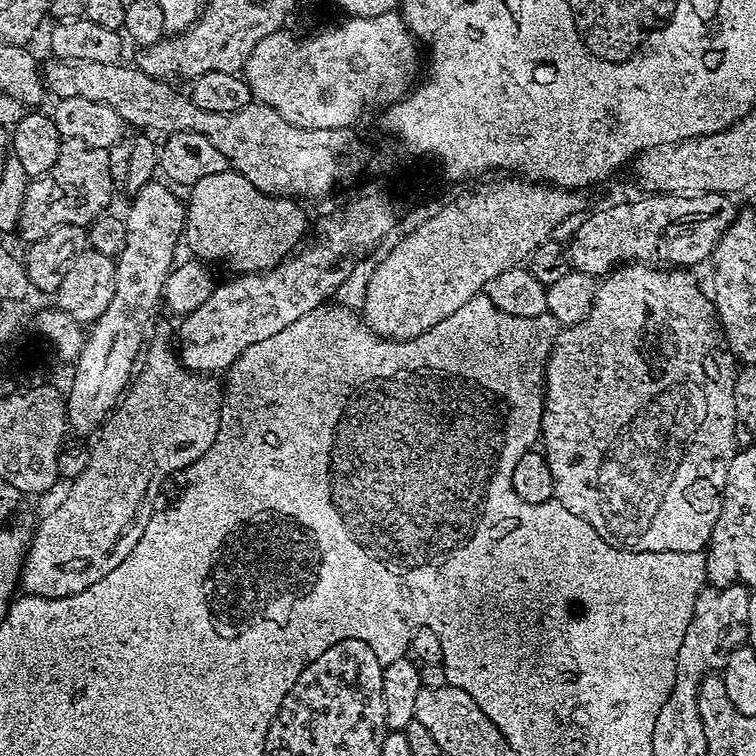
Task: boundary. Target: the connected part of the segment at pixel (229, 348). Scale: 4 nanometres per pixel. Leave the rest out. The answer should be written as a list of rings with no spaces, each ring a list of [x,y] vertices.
[[[260,272],[241,273],[232,279],[236,280],[219,283],[217,288],[211,292],[210,297],[206,298],[206,302],[181,319],[178,332],[180,346],[178,355],[184,367],[193,372],[220,374],[227,371],[247,347],[278,334],[279,331],[302,318],[302,315],[310,312],[309,308],[284,308],[284,312],[280,312],[280,304],[264,304],[262,302],[264,298],[260,294]]]

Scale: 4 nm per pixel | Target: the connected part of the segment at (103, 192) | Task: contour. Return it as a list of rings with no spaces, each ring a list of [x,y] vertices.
[[[64,140],[58,162],[54,162],[46,174],[35,177],[28,185],[19,231],[24,232],[25,241],[31,242],[42,235],[42,230],[63,224],[88,226],[109,211],[112,191],[114,185],[110,178],[108,149],[86,146],[86,142],[77,140]]]

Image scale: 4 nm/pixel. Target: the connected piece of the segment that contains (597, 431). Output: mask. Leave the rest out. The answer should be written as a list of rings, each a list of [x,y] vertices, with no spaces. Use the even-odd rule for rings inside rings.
[[[639,262],[622,264],[619,268],[613,268],[607,276],[603,277],[603,279],[597,283],[596,297],[592,303],[590,314],[586,314],[586,318],[582,322],[565,327],[563,331],[557,335],[556,342],[552,345],[552,353],[548,355],[548,362],[544,365],[544,417],[540,423],[540,431],[542,433],[542,451],[548,458],[550,474],[554,478],[554,490],[556,491],[554,498],[559,504],[566,506],[566,510],[570,510],[570,514],[578,514],[578,518],[586,521],[606,543],[615,548],[622,548],[625,552],[704,552],[708,547],[708,539],[712,536],[714,522],[718,522],[720,502],[724,490],[724,483],[726,482],[728,467],[730,466],[733,456],[735,456],[738,451],[738,443],[736,444],[738,425],[736,422],[736,407],[734,406],[734,382],[736,381],[738,371],[738,361],[736,357],[728,351],[728,341],[724,338],[720,321],[716,315],[716,309],[713,301],[710,299],[709,293],[707,291],[704,293],[703,290],[696,285],[695,278],[688,272],[691,271],[685,270],[680,266],[653,266]]]

